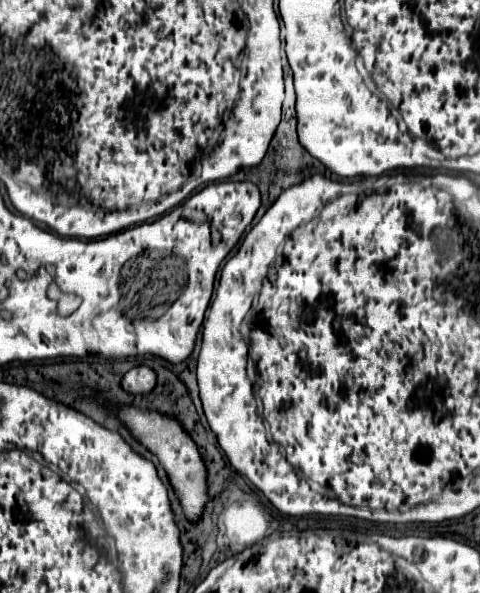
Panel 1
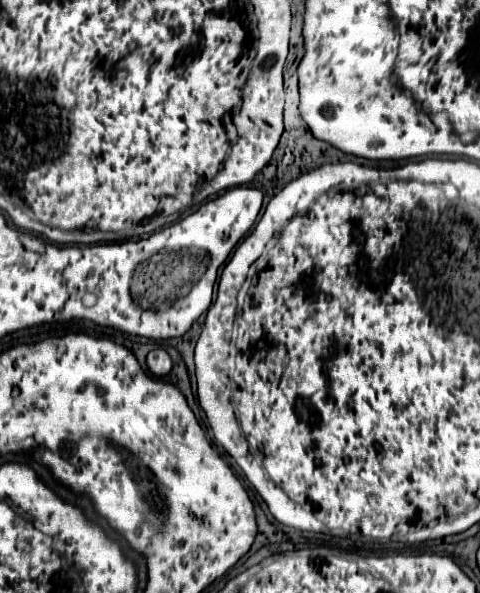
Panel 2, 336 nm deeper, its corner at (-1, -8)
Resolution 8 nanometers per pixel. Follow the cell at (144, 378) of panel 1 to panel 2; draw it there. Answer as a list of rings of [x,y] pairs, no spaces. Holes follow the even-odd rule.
[[[153,349],[147,355],[147,369],[155,377],[165,377],[171,371],[171,357],[163,349]]]

